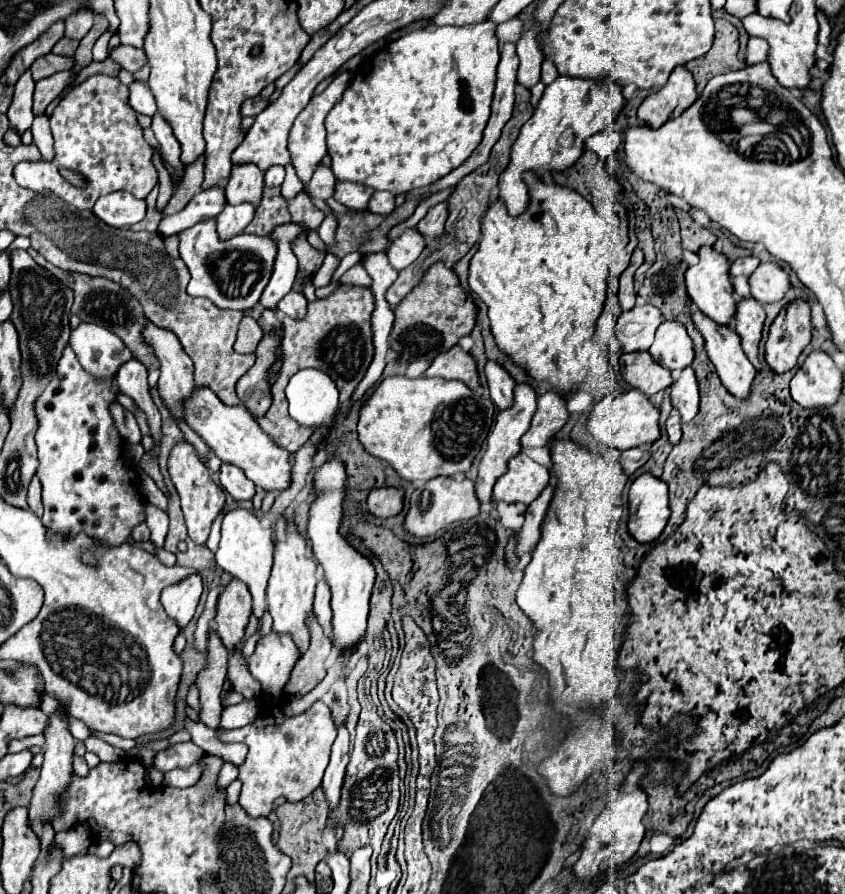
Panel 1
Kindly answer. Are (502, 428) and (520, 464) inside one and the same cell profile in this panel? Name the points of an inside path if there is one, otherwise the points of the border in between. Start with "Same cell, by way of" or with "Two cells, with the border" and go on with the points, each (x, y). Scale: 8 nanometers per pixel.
Two cells, with the border (492, 500), (495, 483), (503, 473), (507, 472), (509, 459), (523, 451)

